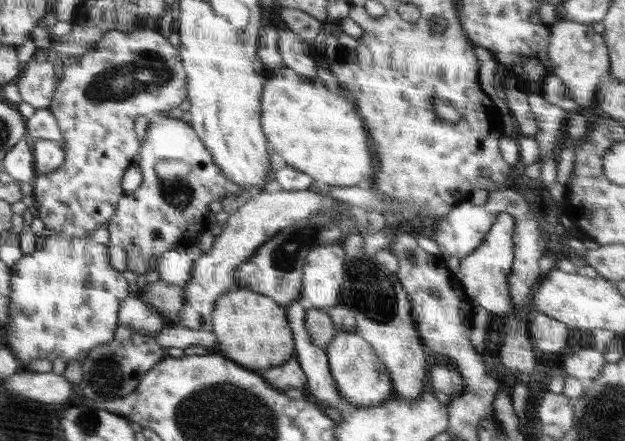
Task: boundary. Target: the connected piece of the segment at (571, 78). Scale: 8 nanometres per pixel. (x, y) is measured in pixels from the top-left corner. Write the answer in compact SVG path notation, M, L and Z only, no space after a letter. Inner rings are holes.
M564 21L550 26L548 56L551 74L556 75L570 89L572 100L588 106L596 101L600 84L609 75L609 50L603 35L596 33L591 24Z

